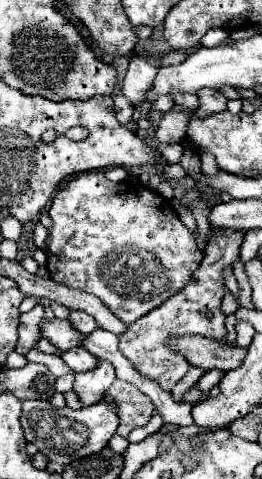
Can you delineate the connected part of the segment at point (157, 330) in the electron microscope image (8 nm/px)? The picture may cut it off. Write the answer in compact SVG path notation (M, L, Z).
M219 230L207 244L205 256L199 264L199 268L193 272L191 282L177 292L177 296L167 298L159 308L153 308L139 320L127 326L127 330L119 336L119 350L123 356L133 364L133 368L157 382L165 392L171 392L171 388L187 374L191 364L187 358L179 352L175 352L167 342L179 336L205 336L211 340L217 340L219 344L227 344L227 330L225 330L225 314L221 312L221 302L227 294L223 272L225 268L231 268L235 260L239 258L239 248L243 242L243 232L235 230Z

